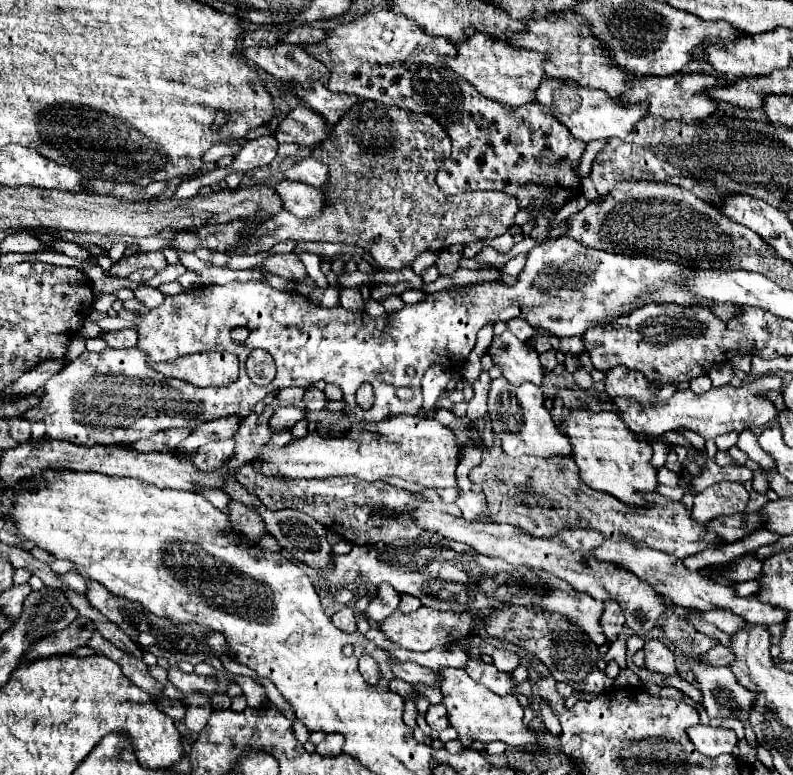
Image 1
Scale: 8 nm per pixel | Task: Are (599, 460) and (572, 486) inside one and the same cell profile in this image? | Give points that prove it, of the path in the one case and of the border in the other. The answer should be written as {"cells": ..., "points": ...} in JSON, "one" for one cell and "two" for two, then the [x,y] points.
{"cells":"two","points":[[571,454],[577,468],[579,468],[580,479],[586,485],[595,490],[611,493],[620,501],[632,505]]}

